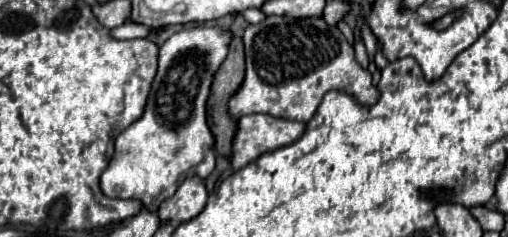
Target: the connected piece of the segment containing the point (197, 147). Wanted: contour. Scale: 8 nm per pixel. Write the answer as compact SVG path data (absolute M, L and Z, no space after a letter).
M190 27L174 33L158 57L158 73L146 109L138 121L116 139L116 151L100 177L100 187L112 199L136 199L156 213L186 177L206 179L214 171L214 137L206 123L206 99L220 63L226 59L230 33L218 27Z

